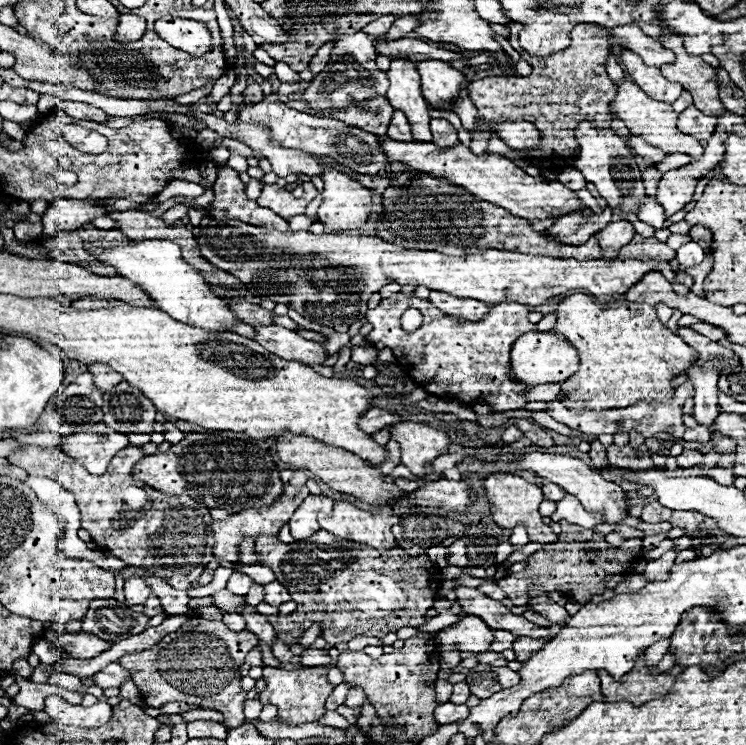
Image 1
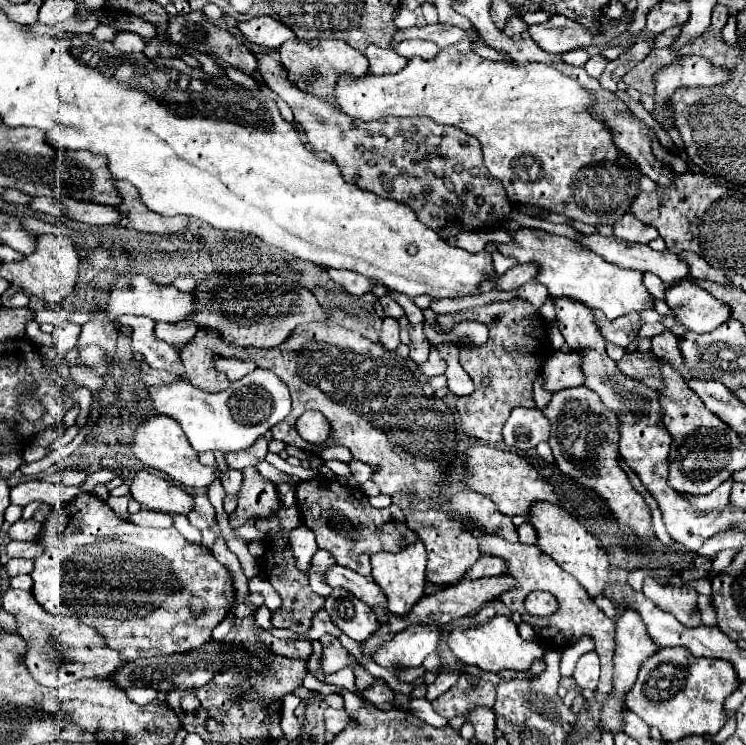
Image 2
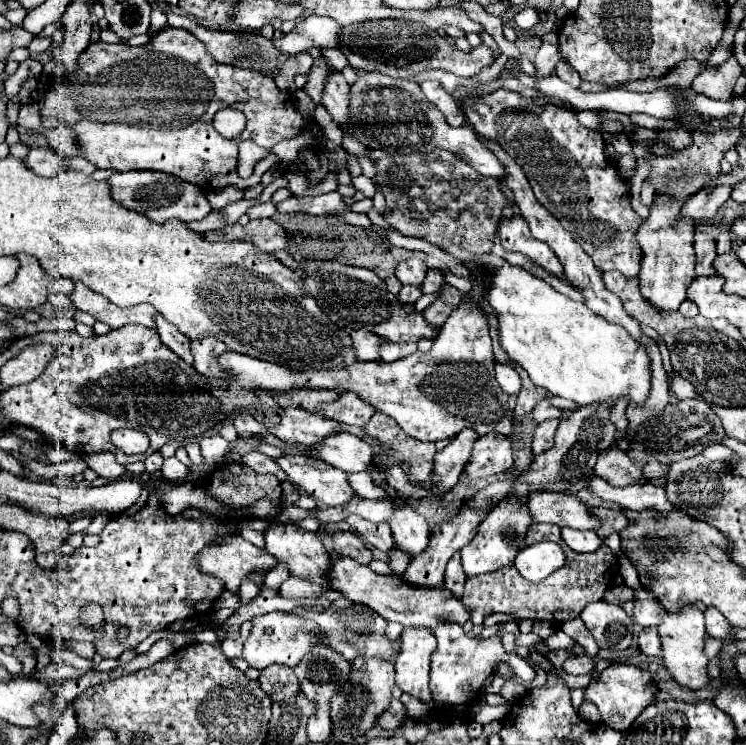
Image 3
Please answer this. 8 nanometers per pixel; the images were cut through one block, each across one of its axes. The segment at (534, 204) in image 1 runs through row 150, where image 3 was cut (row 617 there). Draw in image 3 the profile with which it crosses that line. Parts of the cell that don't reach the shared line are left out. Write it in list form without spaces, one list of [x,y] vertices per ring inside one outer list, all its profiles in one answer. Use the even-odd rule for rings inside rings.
[[[340,558],[332,562],[330,574],[332,574],[330,586],[334,590],[342,592],[354,604],[364,604],[372,608],[388,622],[400,622],[402,626],[412,626],[412,628],[434,628],[438,622],[444,622],[444,620],[452,620],[456,624],[464,624],[470,620],[470,612],[464,606],[462,598],[456,598],[446,586],[420,588],[404,582],[398,576],[376,574],[368,566],[362,566],[350,558]]]

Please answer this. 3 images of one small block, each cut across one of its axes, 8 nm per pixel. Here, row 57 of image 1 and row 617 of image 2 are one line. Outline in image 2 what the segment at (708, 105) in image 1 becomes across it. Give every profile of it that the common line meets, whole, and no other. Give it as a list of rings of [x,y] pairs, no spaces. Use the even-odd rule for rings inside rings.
[[[646,578],[642,592],[660,610],[674,614],[680,624],[684,624],[684,626],[698,626],[700,624],[700,616],[696,612],[696,596],[698,594],[694,590],[660,586],[652,578]]]

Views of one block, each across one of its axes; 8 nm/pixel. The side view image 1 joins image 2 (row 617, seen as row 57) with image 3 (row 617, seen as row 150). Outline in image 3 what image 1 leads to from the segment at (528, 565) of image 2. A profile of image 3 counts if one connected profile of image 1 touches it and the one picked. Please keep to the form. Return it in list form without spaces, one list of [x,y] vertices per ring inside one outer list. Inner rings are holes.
[[[532,524],[528,534],[526,534],[526,544],[534,544],[536,540],[552,540],[562,546],[566,554],[566,564],[552,572],[546,580],[540,584],[532,584],[524,580],[514,566],[506,566],[502,570],[492,572],[490,576],[484,578],[484,590],[466,590],[468,598],[468,608],[472,610],[472,622],[482,624],[488,614],[494,612],[504,612],[516,618],[536,618],[536,620],[552,620],[552,622],[562,622],[568,618],[576,618],[582,608],[590,602],[598,602],[608,588],[608,584],[614,580],[614,572],[618,572],[618,560],[610,552],[608,546],[600,546],[596,552],[590,554],[578,554],[570,550],[562,536],[560,528],[554,524]]]

